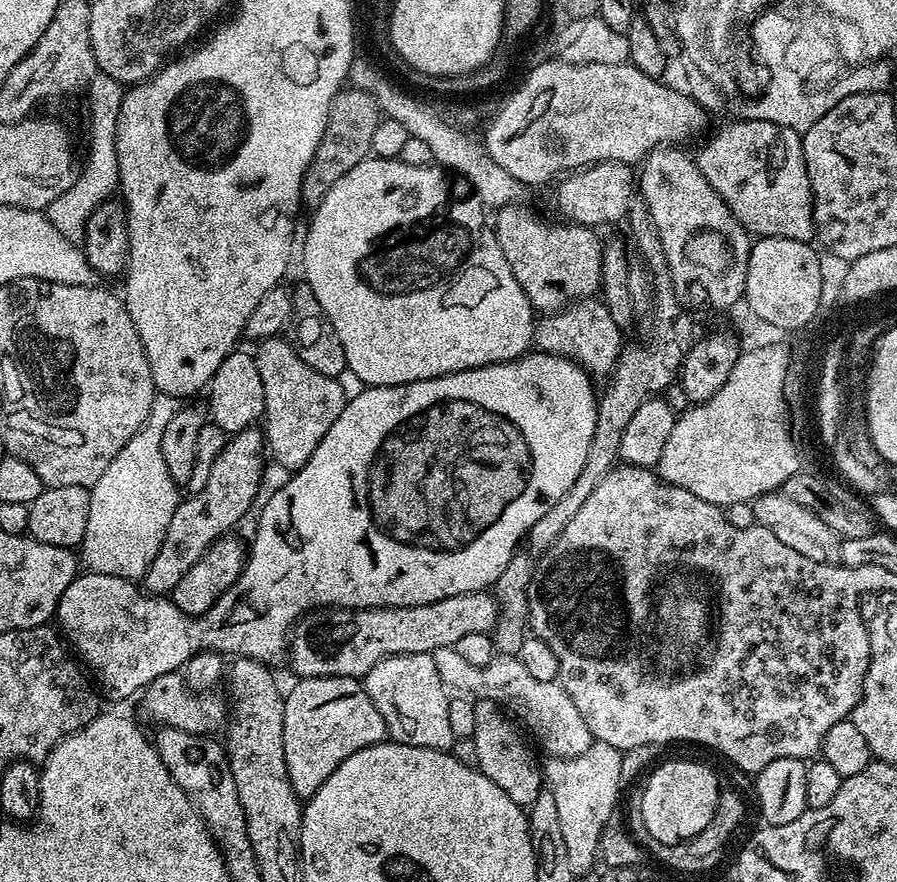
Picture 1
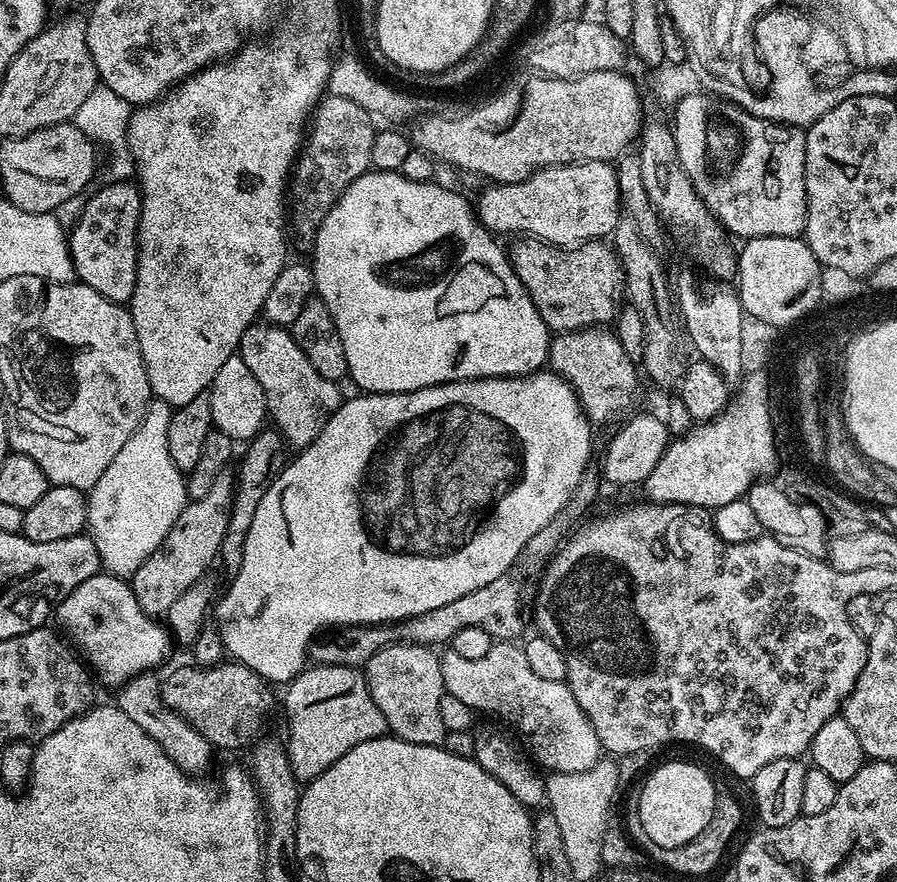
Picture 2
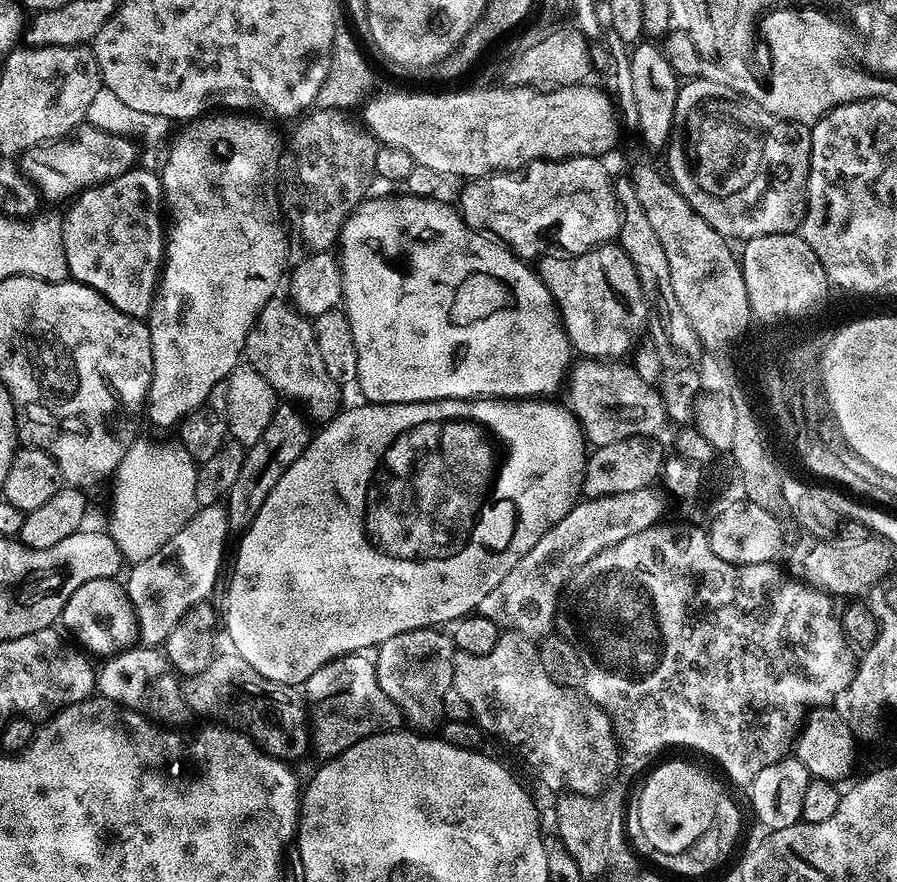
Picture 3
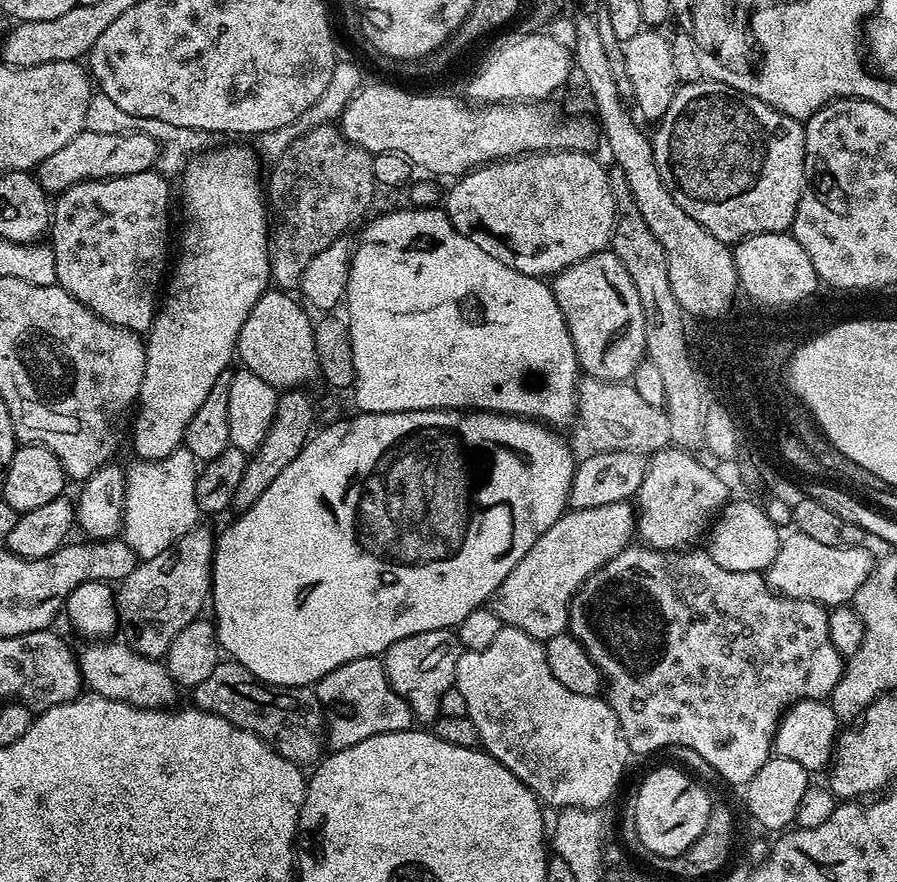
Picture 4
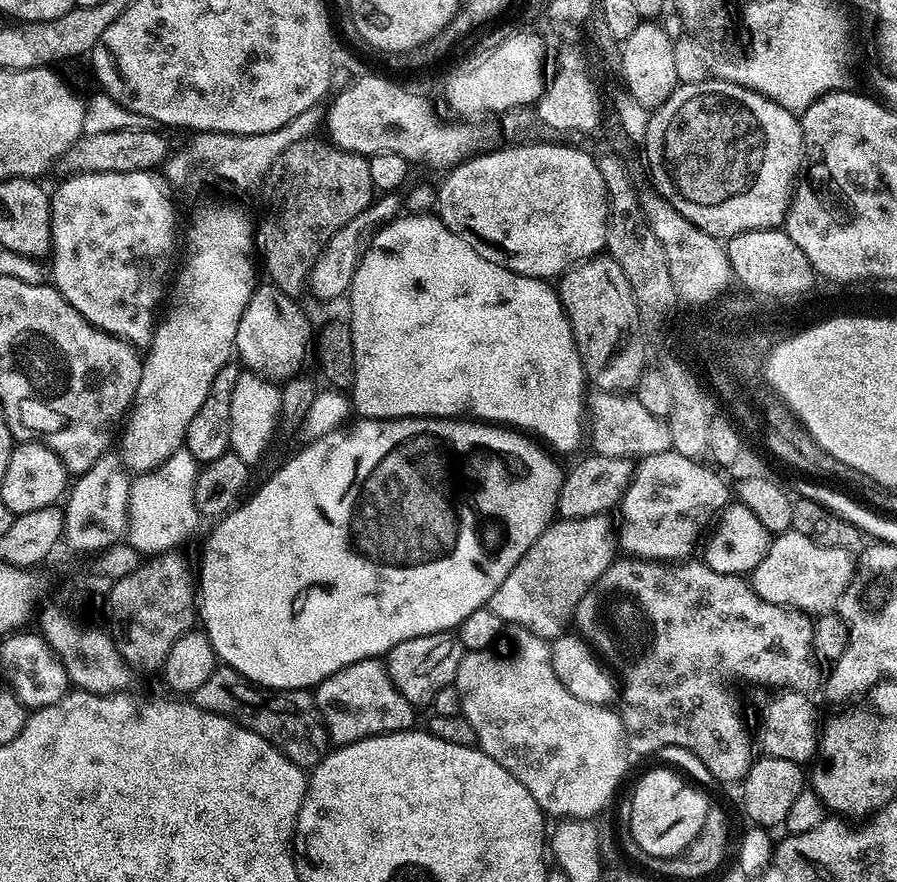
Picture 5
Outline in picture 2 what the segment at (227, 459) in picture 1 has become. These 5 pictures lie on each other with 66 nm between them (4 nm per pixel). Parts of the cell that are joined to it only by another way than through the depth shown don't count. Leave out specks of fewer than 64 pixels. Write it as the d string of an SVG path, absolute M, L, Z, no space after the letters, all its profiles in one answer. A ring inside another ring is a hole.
M226 470L214 480L214 486L210 486L209 492L204 497L189 500L182 514L178 514L178 522L174 522L170 534L166 534L162 546L158 546L158 550L154 550L154 554L150 554L150 558L146 558L142 566L138 566L138 570L131 573L130 585L134 598L146 615L151 618L163 617L170 610L170 606L174 606L175 600L182 598L182 594L190 590L190 586L205 579L204 571L215 562L216 555L224 544L224 535L228 532L228 526L233 523L231 518L233 491L234 476L231 471Z

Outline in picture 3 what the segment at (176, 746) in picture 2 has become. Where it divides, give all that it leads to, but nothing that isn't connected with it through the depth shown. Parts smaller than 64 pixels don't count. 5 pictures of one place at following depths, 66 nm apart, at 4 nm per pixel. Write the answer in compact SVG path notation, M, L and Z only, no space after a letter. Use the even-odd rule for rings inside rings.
M134 646L118 655L113 655L103 664L104 668L101 667L97 675L97 691L103 699L114 701L115 704L147 717L153 723L170 728L179 728L178 726L190 718L181 683L167 655L161 649L152 646Z

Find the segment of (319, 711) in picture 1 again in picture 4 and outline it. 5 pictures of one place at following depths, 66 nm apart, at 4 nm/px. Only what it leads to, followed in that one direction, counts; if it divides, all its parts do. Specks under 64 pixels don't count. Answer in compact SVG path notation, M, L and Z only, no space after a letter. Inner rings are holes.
M363 656L330 670L314 685L315 699L322 705L326 725L326 744L332 752L341 752L371 736L387 732L407 732L414 717L408 703L388 685L379 659Z

